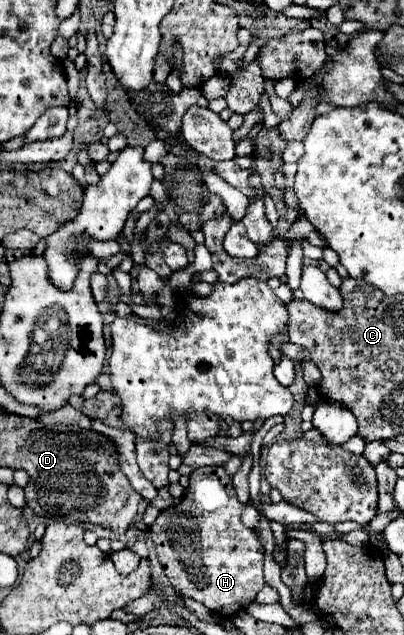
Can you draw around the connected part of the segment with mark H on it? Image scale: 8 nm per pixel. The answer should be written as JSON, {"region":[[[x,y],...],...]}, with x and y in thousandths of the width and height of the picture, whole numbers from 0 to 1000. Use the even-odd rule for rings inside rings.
{"region":[[[554,732],[490,735],[470,748],[470,764],[455,783],[431,798],[406,802],[381,820],[381,827],[371,830],[376,852],[391,868],[391,883],[421,921],[455,940],[485,943],[490,950],[500,950],[505,956],[515,956],[525,965],[545,972],[574,972],[589,962],[609,959],[614,950],[629,946],[634,934],[653,924],[653,906],[649,906],[653,861],[639,852],[634,836],[604,830],[594,820],[594,811],[609,798],[614,792],[594,792],[584,786],[574,751],[559,745]]]}

